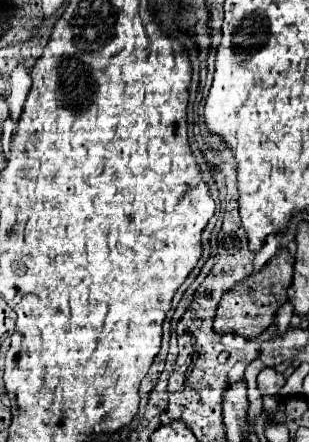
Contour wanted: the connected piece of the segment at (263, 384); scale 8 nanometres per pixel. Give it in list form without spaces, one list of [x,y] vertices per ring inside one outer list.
[[[266,367],[258,375],[258,389],[260,389],[260,393],[276,395],[282,389],[284,383],[286,383],[286,377],[282,373],[278,373],[274,367]]]

